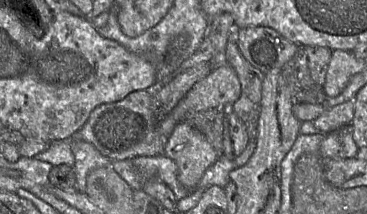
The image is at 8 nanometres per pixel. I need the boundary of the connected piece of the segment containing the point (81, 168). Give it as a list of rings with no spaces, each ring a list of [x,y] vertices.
[[[72,137],[68,140],[75,156],[76,189],[85,193],[88,174],[97,168],[112,167],[113,161],[103,156],[92,144],[86,141]]]

